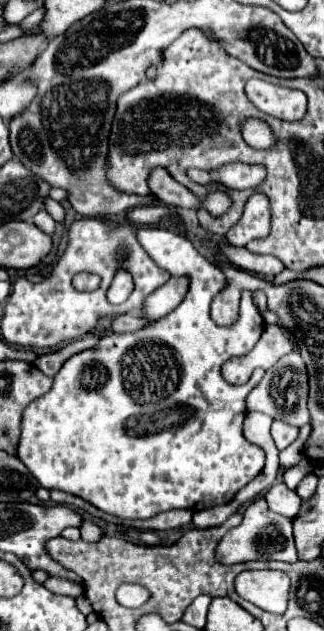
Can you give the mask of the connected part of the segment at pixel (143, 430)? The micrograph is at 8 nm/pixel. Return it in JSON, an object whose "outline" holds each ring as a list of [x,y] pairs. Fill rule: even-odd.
{"outline":[[[139,227],[137,229],[137,237],[139,237],[139,243],[143,245],[143,249],[149,253],[149,257],[159,265],[163,267],[165,271],[169,271],[171,275],[187,275],[191,279],[191,285],[189,285],[189,293],[187,297],[183,299],[183,303],[171,311],[169,315],[165,315],[163,319],[157,319],[153,321],[151,325],[147,325],[145,329],[141,331],[135,331],[135,333],[123,333],[123,335],[117,335],[117,333],[107,333],[105,337],[101,337],[101,341],[95,345],[95,349],[87,349],[83,353],[75,353],[75,357],[69,357],[61,371],[55,375],[55,381],[53,381],[53,387],[49,393],[45,393],[43,397],[35,399],[33,403],[27,405],[27,409],[23,411],[23,423],[21,423],[21,439],[19,439],[19,449],[17,449],[17,455],[19,459],[23,461],[23,465],[31,471],[31,475],[39,481],[41,487],[45,489],[59,489],[59,491],[65,491],[65,493],[73,493],[73,495],[79,495],[83,497],[85,501],[89,501],[91,505],[95,505],[97,509],[105,511],[105,513],[111,513],[111,515],[117,515],[117,517],[125,517],[125,519],[149,519],[161,511],[171,511],[171,509],[191,509],[191,511],[201,511],[201,509],[209,509],[209,507],[217,507],[217,505],[225,505],[227,501],[231,501],[239,489],[243,489],[251,479],[257,477],[257,473],[263,469],[263,449],[259,449],[257,445],[253,445],[251,441],[245,439],[243,435],[243,419],[245,419],[245,413],[247,413],[247,407],[245,407],[245,397],[247,393],[261,381],[263,377],[263,369],[255,369],[249,377],[249,381],[245,385],[231,385],[223,379],[221,375],[221,365],[233,357],[245,357],[253,347],[255,343],[259,341],[261,333],[263,333],[263,317],[259,315],[259,311],[255,309],[253,301],[251,301],[251,291],[241,291],[241,311],[239,311],[239,319],[237,323],[233,323],[231,327],[217,327],[209,315],[209,305],[213,301],[213,297],[217,293],[221,293],[225,287],[227,287],[227,279],[223,275],[223,271],[215,265],[211,265],[195,247],[189,239],[183,239],[179,237],[177,233],[173,231],[167,231],[167,229],[159,229],[159,227]],[[129,353],[131,353],[131,385],[129,385],[129,377],[127,377],[127,363],[125,359],[129,359]]]}

